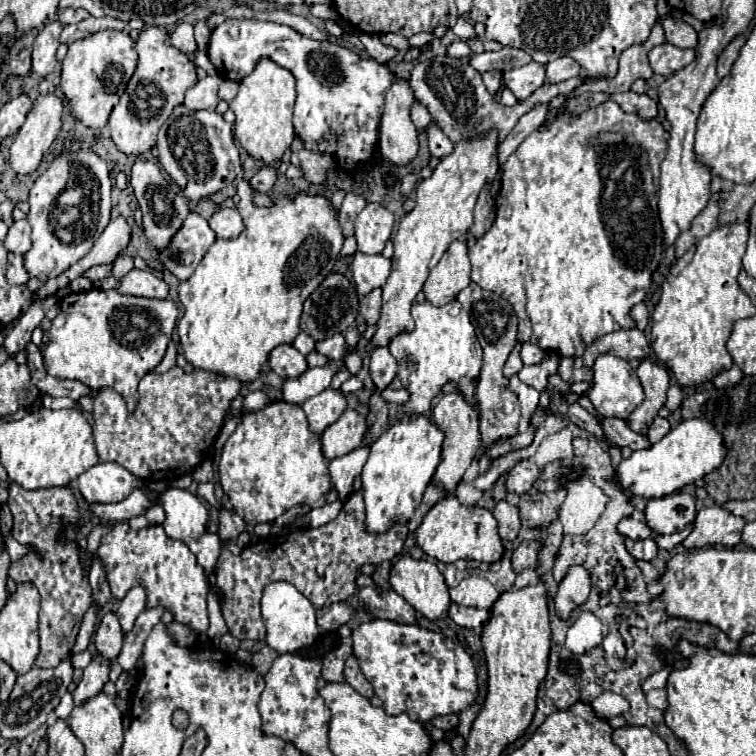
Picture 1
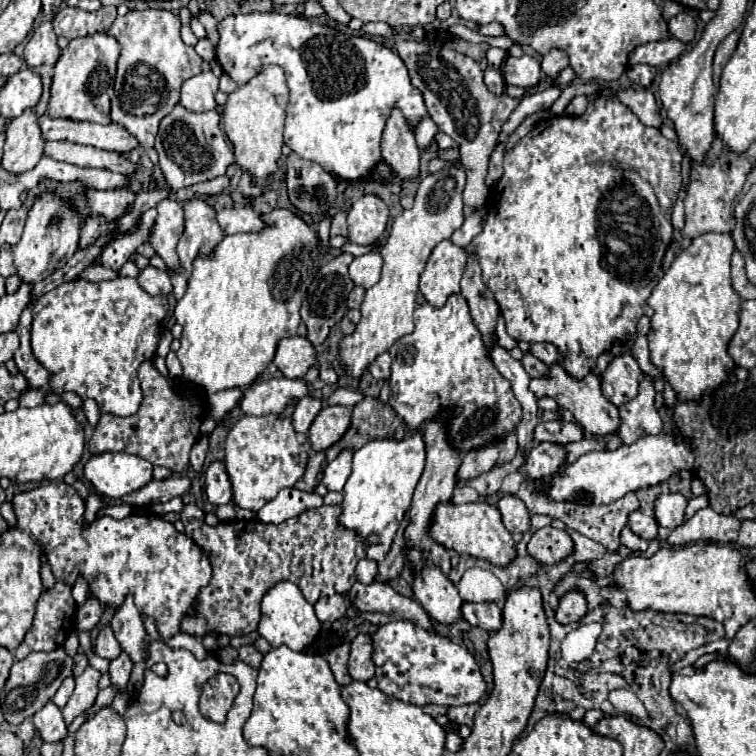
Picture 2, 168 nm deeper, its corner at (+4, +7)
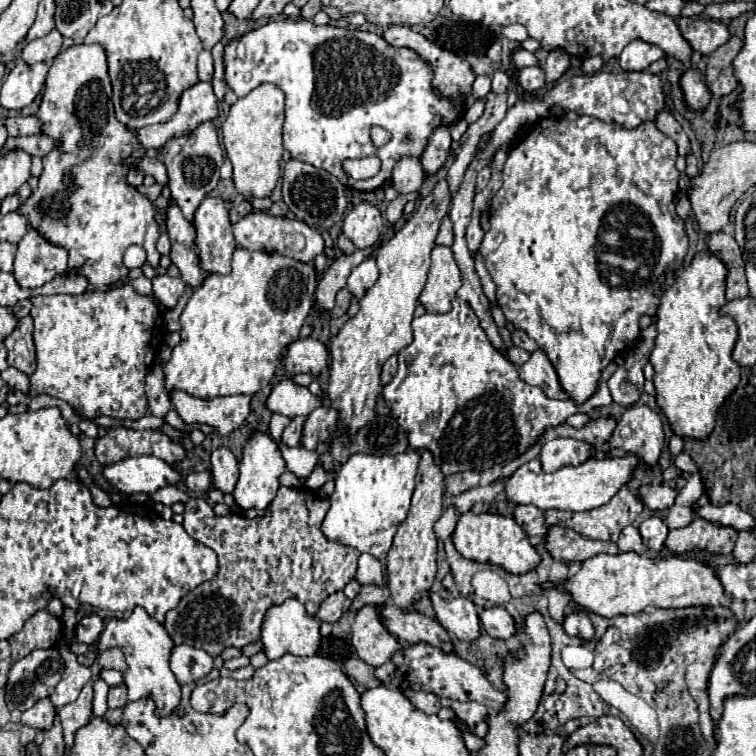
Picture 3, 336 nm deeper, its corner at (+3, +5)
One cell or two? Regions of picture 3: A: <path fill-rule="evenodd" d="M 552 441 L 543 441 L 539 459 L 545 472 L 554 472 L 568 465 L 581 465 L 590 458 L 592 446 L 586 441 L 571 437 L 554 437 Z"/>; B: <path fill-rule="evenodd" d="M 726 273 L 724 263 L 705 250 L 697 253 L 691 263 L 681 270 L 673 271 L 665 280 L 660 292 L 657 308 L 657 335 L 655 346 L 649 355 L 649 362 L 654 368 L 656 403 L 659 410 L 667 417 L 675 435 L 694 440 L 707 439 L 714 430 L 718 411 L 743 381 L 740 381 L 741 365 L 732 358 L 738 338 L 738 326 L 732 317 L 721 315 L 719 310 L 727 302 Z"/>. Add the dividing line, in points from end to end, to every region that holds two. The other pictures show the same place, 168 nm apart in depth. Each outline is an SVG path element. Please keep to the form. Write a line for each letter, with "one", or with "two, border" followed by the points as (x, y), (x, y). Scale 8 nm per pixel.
A: one
B: one

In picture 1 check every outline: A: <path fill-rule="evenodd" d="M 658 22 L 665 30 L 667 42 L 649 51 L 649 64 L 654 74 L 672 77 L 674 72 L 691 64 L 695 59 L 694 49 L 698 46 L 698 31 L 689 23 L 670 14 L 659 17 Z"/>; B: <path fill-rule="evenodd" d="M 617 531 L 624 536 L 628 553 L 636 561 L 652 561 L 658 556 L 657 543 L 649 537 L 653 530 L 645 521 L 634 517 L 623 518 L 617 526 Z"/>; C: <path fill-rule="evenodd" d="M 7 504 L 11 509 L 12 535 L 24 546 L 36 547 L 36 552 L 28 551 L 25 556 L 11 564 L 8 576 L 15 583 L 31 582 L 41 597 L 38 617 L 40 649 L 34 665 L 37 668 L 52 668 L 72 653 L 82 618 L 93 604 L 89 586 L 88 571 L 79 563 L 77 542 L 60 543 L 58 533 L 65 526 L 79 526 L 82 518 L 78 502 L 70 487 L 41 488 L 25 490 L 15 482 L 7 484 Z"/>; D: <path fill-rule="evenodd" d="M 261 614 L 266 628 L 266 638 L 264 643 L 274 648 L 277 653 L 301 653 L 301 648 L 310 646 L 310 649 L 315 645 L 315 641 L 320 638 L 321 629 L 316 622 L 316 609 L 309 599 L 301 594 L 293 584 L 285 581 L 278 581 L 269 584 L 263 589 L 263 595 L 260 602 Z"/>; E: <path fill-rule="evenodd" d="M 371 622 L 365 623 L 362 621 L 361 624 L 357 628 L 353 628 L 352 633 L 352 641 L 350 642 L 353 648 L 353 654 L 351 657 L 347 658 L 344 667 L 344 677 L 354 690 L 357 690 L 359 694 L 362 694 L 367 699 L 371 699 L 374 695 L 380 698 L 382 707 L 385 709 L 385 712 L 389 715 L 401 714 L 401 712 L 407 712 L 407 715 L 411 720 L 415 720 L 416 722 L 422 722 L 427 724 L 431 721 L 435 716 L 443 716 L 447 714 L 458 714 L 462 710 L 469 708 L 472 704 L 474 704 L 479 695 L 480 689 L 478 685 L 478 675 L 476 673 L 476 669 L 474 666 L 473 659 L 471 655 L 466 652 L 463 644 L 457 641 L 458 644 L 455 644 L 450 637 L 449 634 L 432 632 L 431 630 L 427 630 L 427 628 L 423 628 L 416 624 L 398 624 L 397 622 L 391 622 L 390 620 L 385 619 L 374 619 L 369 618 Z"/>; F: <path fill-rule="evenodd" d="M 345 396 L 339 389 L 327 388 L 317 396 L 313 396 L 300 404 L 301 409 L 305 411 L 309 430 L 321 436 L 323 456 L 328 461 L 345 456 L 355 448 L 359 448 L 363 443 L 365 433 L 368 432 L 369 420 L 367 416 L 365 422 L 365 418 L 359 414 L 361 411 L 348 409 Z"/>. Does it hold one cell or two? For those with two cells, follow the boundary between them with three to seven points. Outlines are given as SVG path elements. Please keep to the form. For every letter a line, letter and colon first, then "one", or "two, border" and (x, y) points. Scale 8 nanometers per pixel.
A: two, border (667, 42), (679, 47), (693, 49)
B: two, border (624, 537), (632, 539), (649, 538)
C: one
D: one
E: two, border (352, 655), (357, 659), (360, 670), (372, 685), (374, 694)
F: two, border (347, 409), (334, 421), (320, 434)

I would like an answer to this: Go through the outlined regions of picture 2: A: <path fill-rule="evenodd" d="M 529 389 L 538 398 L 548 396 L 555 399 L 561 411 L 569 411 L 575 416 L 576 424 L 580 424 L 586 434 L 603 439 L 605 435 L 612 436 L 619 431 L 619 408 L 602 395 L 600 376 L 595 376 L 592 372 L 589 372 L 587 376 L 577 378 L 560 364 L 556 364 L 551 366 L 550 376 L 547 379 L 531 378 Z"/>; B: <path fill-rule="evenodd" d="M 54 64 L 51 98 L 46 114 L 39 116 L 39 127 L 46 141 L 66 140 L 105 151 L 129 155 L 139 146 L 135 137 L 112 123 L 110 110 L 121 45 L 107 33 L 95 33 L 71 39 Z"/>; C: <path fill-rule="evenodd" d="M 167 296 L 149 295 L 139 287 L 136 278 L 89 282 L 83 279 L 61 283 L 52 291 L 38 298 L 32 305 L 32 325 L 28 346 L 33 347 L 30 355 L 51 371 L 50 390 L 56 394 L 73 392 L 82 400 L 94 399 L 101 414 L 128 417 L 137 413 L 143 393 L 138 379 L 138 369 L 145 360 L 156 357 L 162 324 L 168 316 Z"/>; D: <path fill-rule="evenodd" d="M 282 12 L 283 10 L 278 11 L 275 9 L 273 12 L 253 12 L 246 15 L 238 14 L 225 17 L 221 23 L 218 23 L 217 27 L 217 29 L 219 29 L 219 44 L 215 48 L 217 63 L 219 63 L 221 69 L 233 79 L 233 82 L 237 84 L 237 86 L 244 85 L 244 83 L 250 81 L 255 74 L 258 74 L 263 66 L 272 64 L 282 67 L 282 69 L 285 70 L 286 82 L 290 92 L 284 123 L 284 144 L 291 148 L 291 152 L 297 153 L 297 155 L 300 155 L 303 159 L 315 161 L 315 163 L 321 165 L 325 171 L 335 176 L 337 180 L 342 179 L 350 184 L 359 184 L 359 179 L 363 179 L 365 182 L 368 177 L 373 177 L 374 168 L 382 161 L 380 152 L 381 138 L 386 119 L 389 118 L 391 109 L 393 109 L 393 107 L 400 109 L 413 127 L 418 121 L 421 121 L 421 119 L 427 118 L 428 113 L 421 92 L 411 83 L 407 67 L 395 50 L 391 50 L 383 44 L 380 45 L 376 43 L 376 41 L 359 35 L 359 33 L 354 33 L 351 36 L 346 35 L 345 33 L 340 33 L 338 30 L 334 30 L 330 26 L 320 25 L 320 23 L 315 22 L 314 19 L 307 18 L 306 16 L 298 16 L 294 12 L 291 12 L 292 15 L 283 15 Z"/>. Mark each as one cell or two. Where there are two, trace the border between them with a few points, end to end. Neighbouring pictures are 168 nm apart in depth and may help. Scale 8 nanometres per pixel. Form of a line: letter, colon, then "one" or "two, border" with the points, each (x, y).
A: one
B: two, border (46, 114), (53, 117), (87, 120), (100, 124), (106, 124), (111, 121)
C: one
D: one

